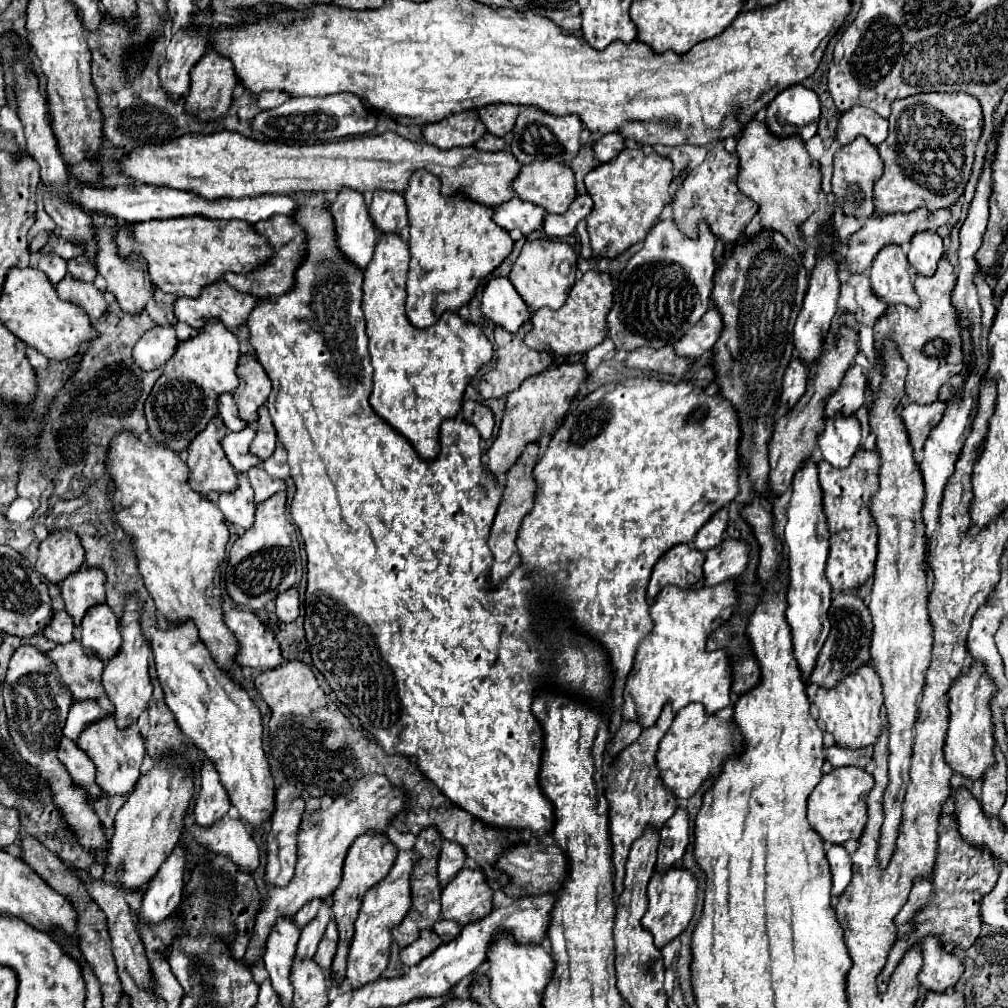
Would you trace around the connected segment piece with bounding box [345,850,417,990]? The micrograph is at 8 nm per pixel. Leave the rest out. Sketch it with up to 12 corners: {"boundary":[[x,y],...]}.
{"boundary":[[413,850],[361,900],[345,980],[353,990],[387,968],[391,928],[411,908]]}

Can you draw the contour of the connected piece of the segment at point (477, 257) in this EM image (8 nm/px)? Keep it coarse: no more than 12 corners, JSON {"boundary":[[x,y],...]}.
{"boundary":[[417,170],[373,192],[381,232],[409,210],[407,318],[467,304],[513,250],[493,208]]}

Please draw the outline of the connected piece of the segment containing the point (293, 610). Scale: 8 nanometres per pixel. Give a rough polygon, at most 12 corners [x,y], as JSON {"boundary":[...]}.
{"boundary":[[297,588],[281,592],[275,600],[275,614],[281,622],[299,616]]}

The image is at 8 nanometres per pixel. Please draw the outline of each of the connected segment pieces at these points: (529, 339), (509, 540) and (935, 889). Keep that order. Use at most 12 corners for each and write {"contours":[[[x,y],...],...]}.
{"contours":[[[585,272],[559,310],[541,308],[523,344],[585,354],[607,336],[613,286]],[[539,446],[507,472],[489,548],[491,586],[519,566],[515,538],[533,508]],[[953,816],[929,878],[913,880],[877,990],[925,934],[967,950],[981,932],[979,898],[997,882],[989,852]]]}

